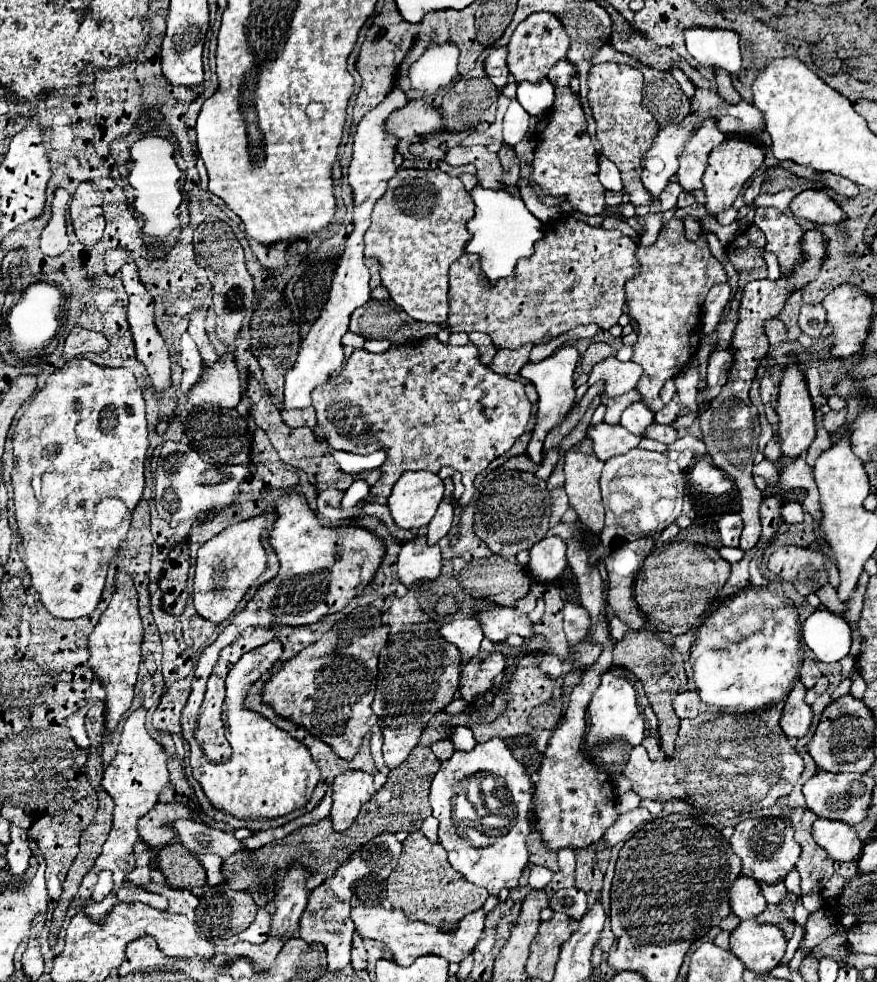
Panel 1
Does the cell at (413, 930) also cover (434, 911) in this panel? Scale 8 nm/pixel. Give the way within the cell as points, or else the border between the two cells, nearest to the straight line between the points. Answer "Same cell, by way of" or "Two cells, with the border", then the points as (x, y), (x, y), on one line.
Two cells, with the border (393, 908), (401, 909), (408, 919), (435, 925), (447, 931), (458, 926), (458, 923), (468, 913), (482, 908)

